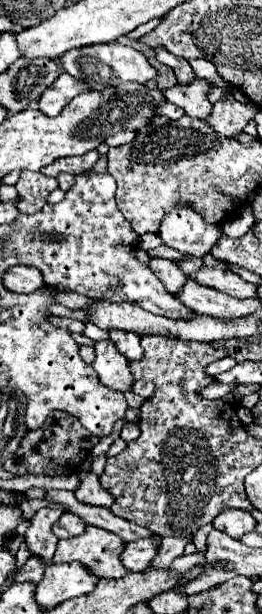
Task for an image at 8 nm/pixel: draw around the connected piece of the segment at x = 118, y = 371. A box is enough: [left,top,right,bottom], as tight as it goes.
[93,340,133,394]

